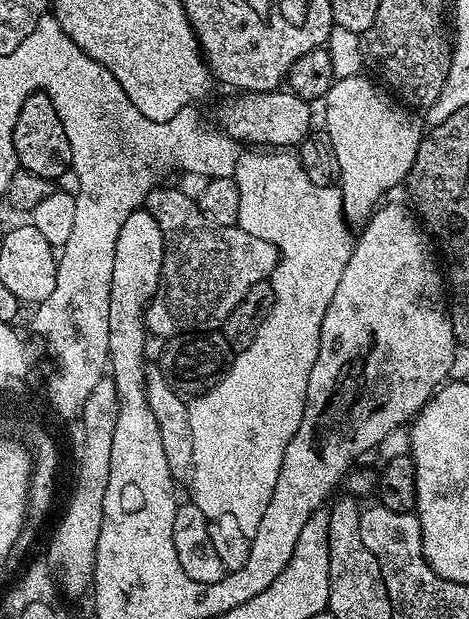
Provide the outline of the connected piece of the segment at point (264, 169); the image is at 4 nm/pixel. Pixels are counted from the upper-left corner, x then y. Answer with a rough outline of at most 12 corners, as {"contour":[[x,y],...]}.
{"contour":[[243,152],[276,248],[254,343],[188,407],[191,500],[255,534],[354,244],[339,188]]}

